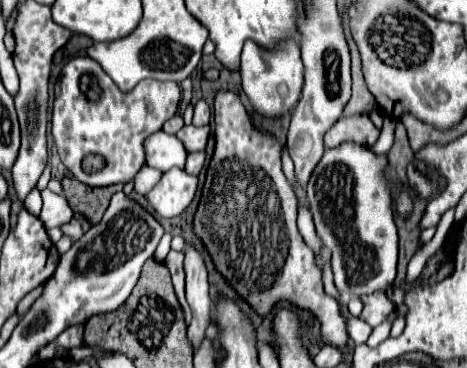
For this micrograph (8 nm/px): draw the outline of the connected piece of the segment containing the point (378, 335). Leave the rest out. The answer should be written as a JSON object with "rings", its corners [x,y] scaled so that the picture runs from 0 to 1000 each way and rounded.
{"rings":[[[818,875],[814,886],[805,886],[801,897],[797,897],[797,908],[792,908],[792,918],[788,918],[788,940],[809,940],[814,929],[822,929],[827,918],[831,918],[831,908],[835,908],[835,880],[831,875]]]}

